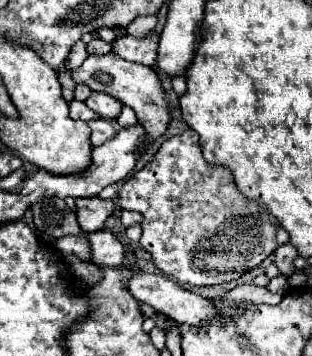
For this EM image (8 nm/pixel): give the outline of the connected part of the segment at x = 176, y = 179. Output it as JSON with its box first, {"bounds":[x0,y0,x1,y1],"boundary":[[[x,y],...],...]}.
{"bounds":[118,129,280,285],"boundary":[[[192,129],[166,139],[160,145],[158,155],[154,155],[154,159],[136,171],[130,179],[126,179],[118,193],[118,205],[122,209],[132,209],[144,215],[140,223],[140,245],[152,255],[152,263],[164,275],[178,279],[182,285],[216,285],[234,281],[260,265],[270,253],[274,253],[276,245],[280,245],[276,219],[260,209],[256,201],[248,201],[236,189],[232,173],[226,167],[212,165],[202,157],[198,135]]]}

